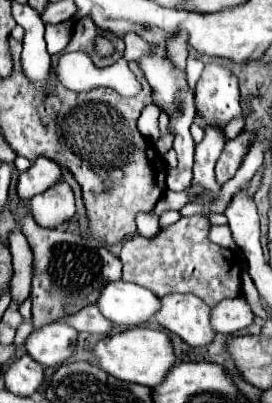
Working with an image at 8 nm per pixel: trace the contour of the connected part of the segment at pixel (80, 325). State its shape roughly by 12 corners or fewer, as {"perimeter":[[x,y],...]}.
{"perimeter":[[95,304],[65,318],[77,332],[109,334],[113,324]]}

